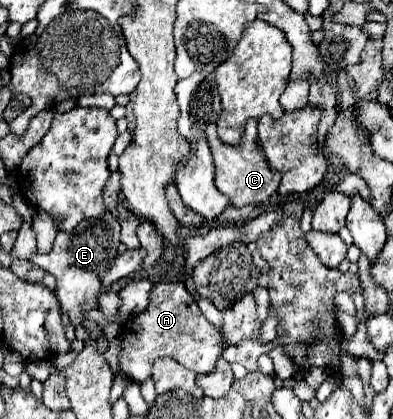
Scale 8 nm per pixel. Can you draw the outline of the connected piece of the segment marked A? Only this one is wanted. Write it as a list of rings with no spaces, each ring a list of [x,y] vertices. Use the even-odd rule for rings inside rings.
[[[182,282],[156,284],[150,294],[148,308],[122,322],[120,344],[120,368],[134,382],[148,380],[154,360],[164,356],[176,358],[182,366],[196,374],[208,374],[214,370],[218,356],[224,352],[220,330],[202,316],[198,304]]]

